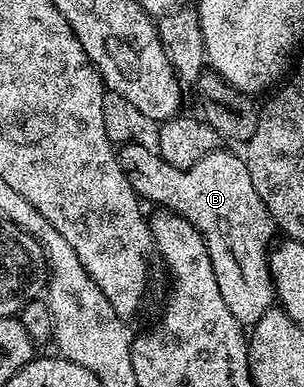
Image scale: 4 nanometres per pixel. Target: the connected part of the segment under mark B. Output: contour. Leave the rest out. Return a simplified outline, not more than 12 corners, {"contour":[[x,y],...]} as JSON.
{"contour":[[119,147],[137,198],[202,236],[218,292],[245,328],[274,302],[278,227],[247,161],[190,168]]}

